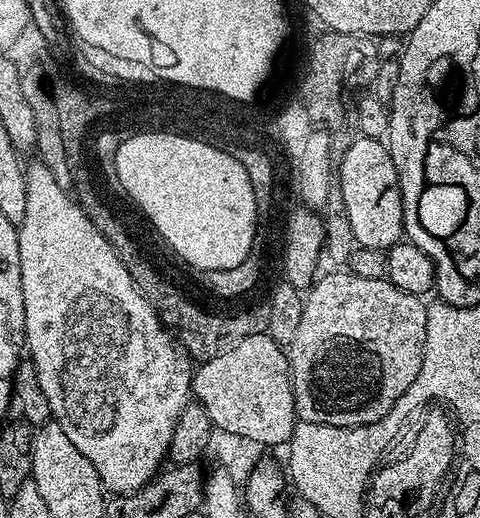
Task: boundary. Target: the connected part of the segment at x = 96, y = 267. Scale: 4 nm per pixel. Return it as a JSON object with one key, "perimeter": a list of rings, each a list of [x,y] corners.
{"perimeter":[[[39,161],[27,164],[24,180],[26,181],[26,217],[18,225],[20,232],[20,268],[22,269],[22,301],[24,302],[24,347],[26,355],[34,365],[34,373],[38,377],[38,385],[42,385],[42,393],[50,401],[52,419],[70,437],[70,442],[88,458],[90,465],[98,473],[100,482],[112,493],[131,493],[147,483],[161,470],[165,462],[170,437],[174,437],[174,425],[178,425],[178,417],[182,409],[186,409],[192,395],[193,360],[187,351],[180,346],[175,334],[161,323],[156,311],[148,304],[135,284],[118,253],[110,245],[110,241],[93,225],[77,200],[65,188],[54,181],[54,173],[46,169]]]}

